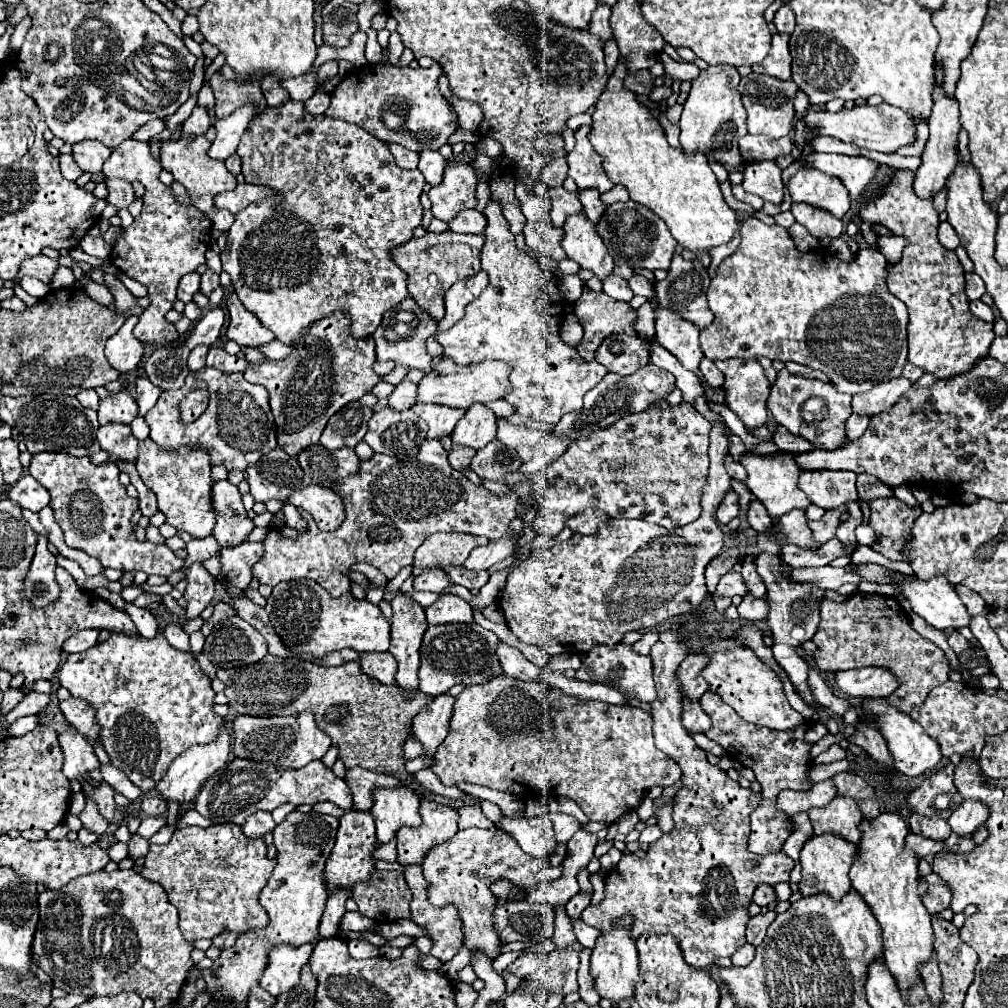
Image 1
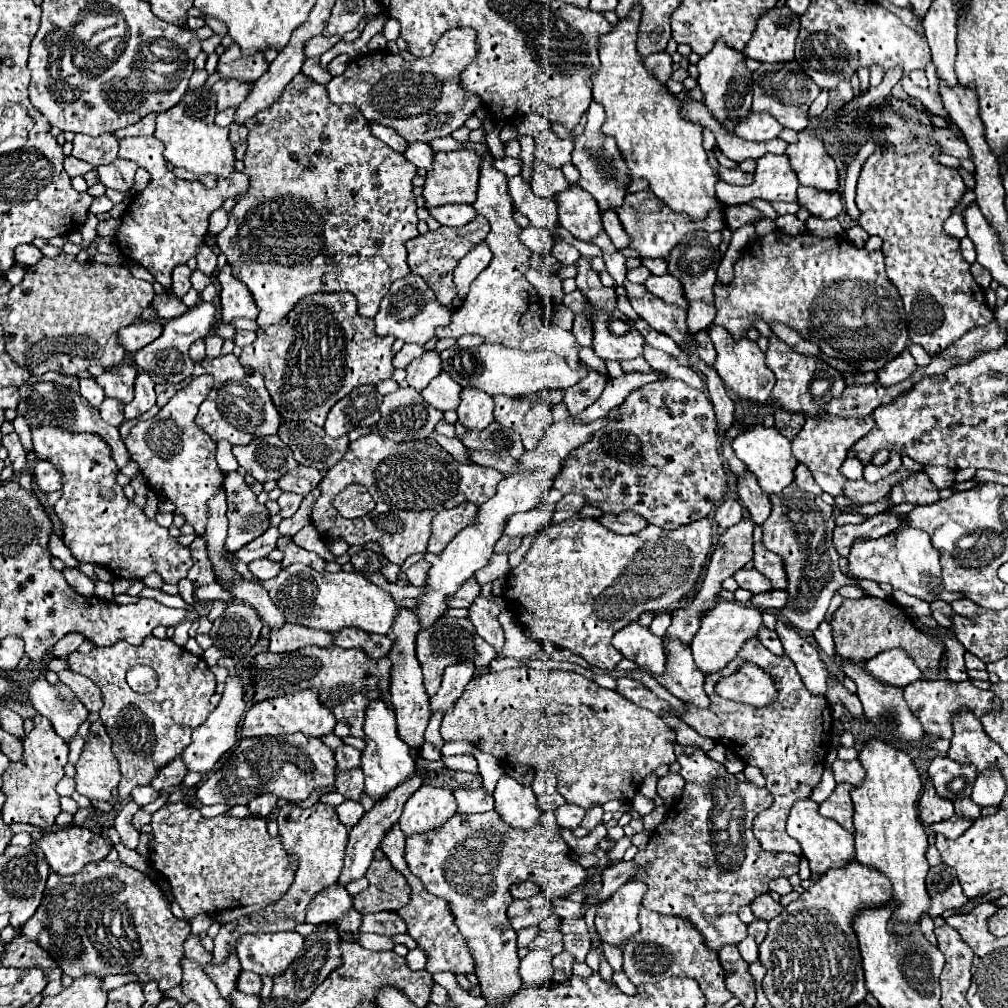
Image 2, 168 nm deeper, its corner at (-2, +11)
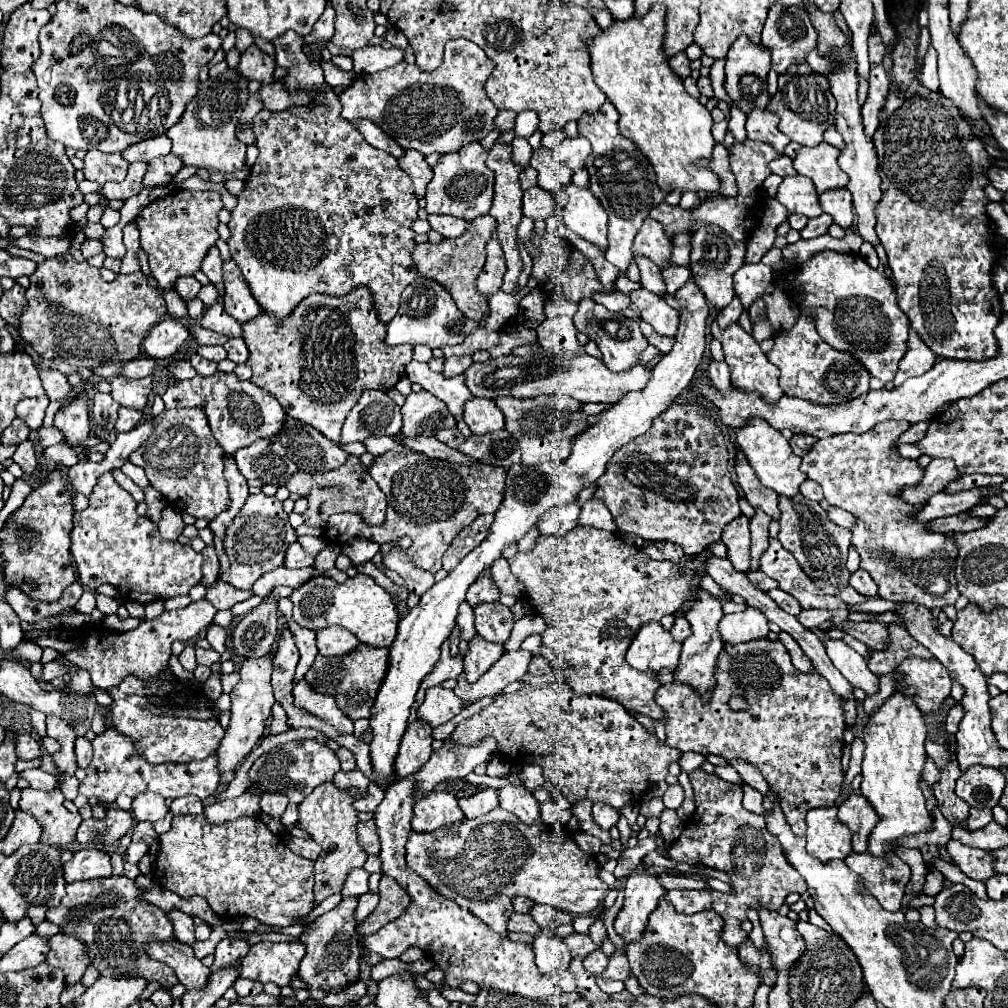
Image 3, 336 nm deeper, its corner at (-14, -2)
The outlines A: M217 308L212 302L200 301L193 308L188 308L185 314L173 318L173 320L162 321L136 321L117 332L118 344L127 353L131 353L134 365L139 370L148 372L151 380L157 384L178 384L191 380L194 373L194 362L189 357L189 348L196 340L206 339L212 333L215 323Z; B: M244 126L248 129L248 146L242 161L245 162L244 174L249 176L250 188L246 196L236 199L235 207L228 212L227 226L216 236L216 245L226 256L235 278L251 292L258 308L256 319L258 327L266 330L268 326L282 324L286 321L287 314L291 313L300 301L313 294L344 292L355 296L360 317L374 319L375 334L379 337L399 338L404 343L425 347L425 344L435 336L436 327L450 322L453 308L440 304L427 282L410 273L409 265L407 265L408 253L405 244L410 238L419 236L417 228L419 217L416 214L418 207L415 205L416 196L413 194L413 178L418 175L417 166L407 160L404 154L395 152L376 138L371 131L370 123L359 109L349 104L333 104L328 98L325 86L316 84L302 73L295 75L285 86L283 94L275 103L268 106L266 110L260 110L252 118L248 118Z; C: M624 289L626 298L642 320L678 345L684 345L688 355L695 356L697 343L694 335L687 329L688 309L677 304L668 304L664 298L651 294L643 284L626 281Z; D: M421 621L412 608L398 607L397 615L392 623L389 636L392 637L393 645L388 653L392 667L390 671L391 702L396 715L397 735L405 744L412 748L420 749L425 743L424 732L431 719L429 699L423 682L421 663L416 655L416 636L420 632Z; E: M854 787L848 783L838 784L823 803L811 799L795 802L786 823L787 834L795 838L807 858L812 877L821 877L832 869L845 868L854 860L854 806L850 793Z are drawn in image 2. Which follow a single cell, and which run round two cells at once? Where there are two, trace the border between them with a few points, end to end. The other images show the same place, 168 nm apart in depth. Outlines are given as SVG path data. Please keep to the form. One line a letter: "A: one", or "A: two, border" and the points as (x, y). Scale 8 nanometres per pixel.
A: two, border (163, 322), (160, 334), (133, 355)
B: two, border (409, 272), (407, 275), (398, 278), (389, 287), (382, 297), (374, 319)
C: one
D: one
E: two, border (818, 803), (817, 811), (819, 813), (838, 821), (853, 833)

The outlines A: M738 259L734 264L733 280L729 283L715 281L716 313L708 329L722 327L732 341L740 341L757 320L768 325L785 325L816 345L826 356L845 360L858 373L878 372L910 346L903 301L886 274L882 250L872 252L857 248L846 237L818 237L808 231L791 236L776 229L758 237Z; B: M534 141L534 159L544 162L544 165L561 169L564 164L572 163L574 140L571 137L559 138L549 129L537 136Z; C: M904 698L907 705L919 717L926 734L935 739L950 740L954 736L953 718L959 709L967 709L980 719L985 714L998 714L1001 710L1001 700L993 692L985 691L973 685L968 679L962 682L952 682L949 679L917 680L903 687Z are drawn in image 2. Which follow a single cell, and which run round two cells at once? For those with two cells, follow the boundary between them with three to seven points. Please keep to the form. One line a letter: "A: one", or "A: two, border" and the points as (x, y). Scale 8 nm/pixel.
A: one
B: one
C: one

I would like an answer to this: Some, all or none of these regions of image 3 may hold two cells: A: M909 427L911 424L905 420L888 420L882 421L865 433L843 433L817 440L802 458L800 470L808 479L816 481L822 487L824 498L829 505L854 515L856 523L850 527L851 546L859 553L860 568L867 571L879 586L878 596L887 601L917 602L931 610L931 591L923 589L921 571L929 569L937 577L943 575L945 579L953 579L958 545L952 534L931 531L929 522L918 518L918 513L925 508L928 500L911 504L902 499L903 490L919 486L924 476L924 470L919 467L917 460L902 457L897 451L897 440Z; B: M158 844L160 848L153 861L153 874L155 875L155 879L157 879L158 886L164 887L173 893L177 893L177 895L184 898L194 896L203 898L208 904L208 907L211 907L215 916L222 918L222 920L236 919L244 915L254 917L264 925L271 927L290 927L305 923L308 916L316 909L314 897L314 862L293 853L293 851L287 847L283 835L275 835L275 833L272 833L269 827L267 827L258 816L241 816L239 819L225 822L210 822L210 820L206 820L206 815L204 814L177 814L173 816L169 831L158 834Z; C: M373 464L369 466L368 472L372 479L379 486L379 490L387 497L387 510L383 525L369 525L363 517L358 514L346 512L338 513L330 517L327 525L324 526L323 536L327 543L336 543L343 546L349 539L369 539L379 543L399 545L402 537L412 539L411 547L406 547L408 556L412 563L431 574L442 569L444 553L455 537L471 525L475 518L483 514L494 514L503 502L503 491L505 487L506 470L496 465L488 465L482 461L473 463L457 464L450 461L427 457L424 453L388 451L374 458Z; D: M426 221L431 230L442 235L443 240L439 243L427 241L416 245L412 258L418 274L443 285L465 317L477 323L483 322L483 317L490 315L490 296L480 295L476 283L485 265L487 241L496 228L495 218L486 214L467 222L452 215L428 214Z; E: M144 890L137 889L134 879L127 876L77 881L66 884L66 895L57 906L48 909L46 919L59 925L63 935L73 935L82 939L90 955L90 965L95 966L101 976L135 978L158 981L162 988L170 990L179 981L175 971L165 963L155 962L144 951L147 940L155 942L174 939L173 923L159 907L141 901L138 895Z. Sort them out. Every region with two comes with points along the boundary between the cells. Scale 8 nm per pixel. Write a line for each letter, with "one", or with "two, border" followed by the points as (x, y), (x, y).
A: one
B: one
C: one
D: two, border (468, 222), (464, 231), (459, 236), (443, 238)
E: one

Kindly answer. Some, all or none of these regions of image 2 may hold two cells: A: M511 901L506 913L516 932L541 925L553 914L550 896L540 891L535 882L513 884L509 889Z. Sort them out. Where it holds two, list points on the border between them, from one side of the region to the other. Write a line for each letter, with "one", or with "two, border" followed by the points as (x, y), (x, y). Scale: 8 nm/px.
A: two, border (539, 890), (537, 893), (526, 898), (511, 899)

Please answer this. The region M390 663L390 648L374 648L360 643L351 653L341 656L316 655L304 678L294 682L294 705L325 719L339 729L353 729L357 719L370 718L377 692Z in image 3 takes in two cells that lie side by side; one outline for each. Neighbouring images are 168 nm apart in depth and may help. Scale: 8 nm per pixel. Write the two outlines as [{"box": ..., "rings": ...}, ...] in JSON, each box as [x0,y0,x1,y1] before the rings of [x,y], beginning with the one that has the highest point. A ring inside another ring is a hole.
[{"box":[304,643,390,721],"rings":[[[360,643],[351,653],[341,656],[316,655],[304,678],[319,693],[332,695],[339,709],[348,717],[357,721],[370,718],[371,707],[375,704],[377,692],[383,684],[390,663],[390,648],[374,648]]]},{"box":[292,678,353,729],"rings":[[[305,678],[294,682],[292,689],[294,705],[306,709],[308,713],[325,719],[327,723],[339,729],[353,729],[353,720],[345,715],[332,695],[324,695],[314,691]]]}]

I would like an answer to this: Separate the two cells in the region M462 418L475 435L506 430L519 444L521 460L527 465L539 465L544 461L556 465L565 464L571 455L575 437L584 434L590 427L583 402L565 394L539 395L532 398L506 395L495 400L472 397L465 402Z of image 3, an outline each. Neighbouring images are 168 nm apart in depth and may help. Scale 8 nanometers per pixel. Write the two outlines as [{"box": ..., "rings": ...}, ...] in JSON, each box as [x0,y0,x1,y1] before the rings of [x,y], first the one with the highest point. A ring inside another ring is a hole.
[{"box":[495,394,590,465],"rings":[[[565,394],[539,395],[532,398],[506,395],[497,397],[495,403],[503,412],[504,430],[519,444],[521,460],[527,465],[539,465],[544,461],[556,465],[565,464],[571,455],[575,437],[584,434],[590,427],[583,402]]]},{"box":[462,397,504,435],"rings":[[[472,397],[465,402],[462,418],[475,435],[504,430],[504,415],[494,399]]]}]

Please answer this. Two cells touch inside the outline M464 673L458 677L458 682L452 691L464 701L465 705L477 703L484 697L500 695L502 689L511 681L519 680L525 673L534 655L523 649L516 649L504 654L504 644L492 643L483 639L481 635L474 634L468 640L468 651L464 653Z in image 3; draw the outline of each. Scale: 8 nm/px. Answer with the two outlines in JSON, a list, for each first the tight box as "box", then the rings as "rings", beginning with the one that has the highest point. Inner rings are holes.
[{"box":[464,634,504,683],"rings":[[[474,634],[468,640],[467,653],[464,653],[465,680],[475,683],[503,654],[504,644],[492,643],[483,639],[481,635]]]},{"box":[452,649,534,705],"rings":[[[516,649],[503,654],[494,665],[479,676],[475,683],[465,680],[465,675],[458,677],[458,682],[452,691],[464,701],[465,705],[477,703],[484,697],[500,695],[502,689],[509,685],[511,681],[519,680],[525,673],[534,655],[523,649]]]}]

